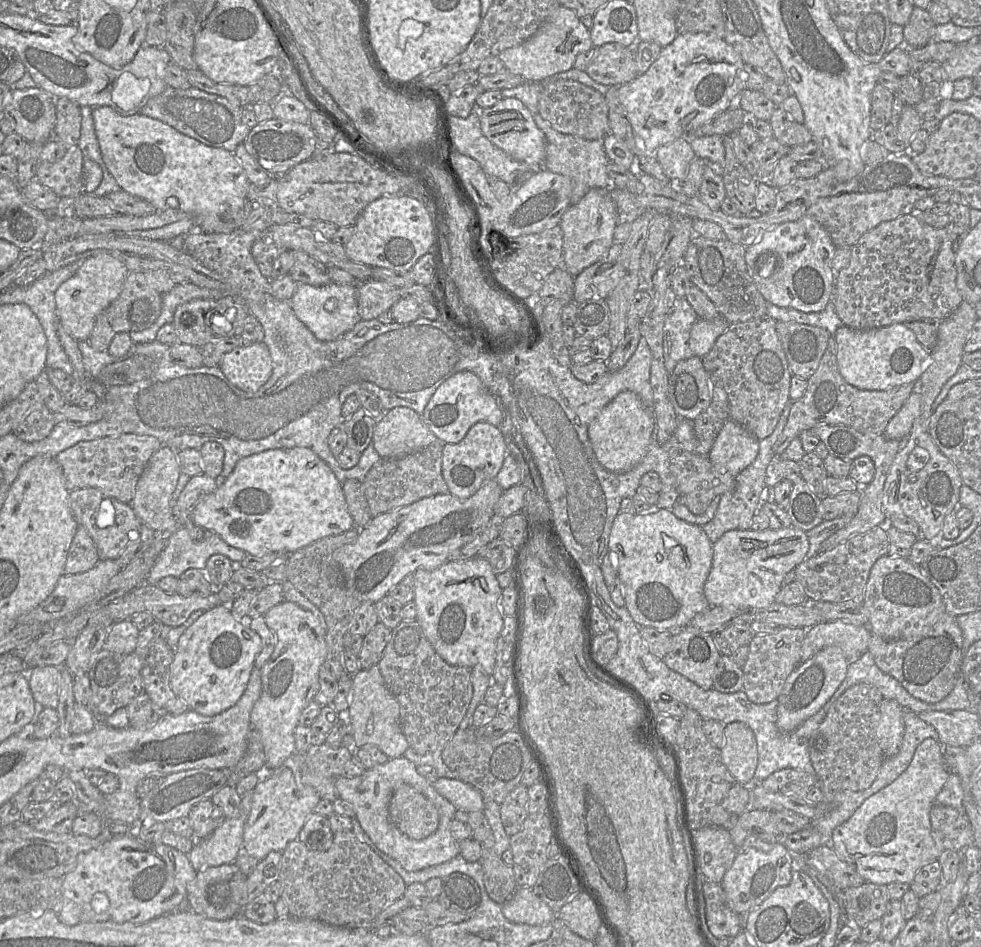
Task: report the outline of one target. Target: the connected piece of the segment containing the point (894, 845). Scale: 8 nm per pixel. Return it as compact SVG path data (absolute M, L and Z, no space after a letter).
M925 739L915 750L908 768L891 784L869 797L843 824L836 827L831 847L841 859L852 864L866 883L888 885L893 882L910 884L923 866L937 861L945 850L943 835L934 832L930 810L937 803L936 797L950 776L943 755L943 746L934 739Z

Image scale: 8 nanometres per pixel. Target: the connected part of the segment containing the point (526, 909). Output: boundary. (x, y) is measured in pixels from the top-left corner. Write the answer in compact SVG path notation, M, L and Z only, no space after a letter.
M518 887L501 907L505 918L513 923L545 925L556 918L551 908L530 887Z

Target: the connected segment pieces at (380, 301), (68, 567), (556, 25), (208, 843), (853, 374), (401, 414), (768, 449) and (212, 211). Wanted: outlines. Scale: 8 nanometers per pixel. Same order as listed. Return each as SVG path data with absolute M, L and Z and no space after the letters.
M367 279L357 286L357 302L361 319L377 319L401 298L399 287L378 279Z
M78 525L73 537L62 575L83 573L100 561L96 545L85 527Z
M562 5L551 14L538 31L522 44L498 55L505 69L523 77L527 82L541 82L573 68L576 57L593 48L590 30L571 9Z
M253 790L242 796L239 817L226 818L210 836L195 840L187 855L196 871L235 862L242 852L244 825L251 809L252 797Z
M903 323L867 330L843 325L837 329L834 339L840 374L848 384L861 390L884 391L914 383L925 371L931 352L918 342L914 332Z
M395 407L376 420L372 445L381 459L399 458L417 452L438 440L424 424L421 415L408 407Z
M789 401L777 423L774 431L768 437L759 441L759 451L754 461L736 476L736 484L732 491L720 496L720 502L714 517L702 526L712 543L716 542L724 533L730 530L751 530L753 517L765 501L773 501L772 490L766 485L766 469L774 457L772 448L782 433L788 419L791 403Z
M110 106L92 108L103 162L122 190L150 202L158 211L177 210L189 214L196 225L191 232L229 234L239 228L251 184L233 152L202 144L170 125L141 113L122 115Z

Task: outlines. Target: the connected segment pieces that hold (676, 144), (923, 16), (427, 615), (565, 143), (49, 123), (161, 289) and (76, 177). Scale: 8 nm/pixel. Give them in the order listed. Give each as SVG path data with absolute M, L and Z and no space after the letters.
M681 137L659 147L655 152L656 160L671 181L683 180L690 163L696 158L690 141Z
M914 7L903 30L905 49L910 53L912 49L925 46L934 36L935 25L926 9Z
M481 557L447 561L434 570L413 573L416 621L437 654L448 664L468 669L481 668L492 676L496 645L504 624L500 609L503 589L490 563Z
M533 114L538 128L546 139L546 156L542 167L551 172L562 174L572 182L571 205L578 203L594 188L610 188L610 178L607 173L609 159L603 147L603 140L587 140L578 136L562 134L554 130L539 114Z
M37 86L13 89L3 109L5 118L15 125L14 132L23 137L27 143L46 142L53 137L56 123L56 98Z
M164 269L149 271L129 271L121 293L96 319L88 338L96 351L107 351L113 338L122 332L131 333L149 328L158 318L162 308L162 298L176 283L171 274Z
M77 145L54 162L41 162L36 179L60 197L75 197L84 191L84 157Z

